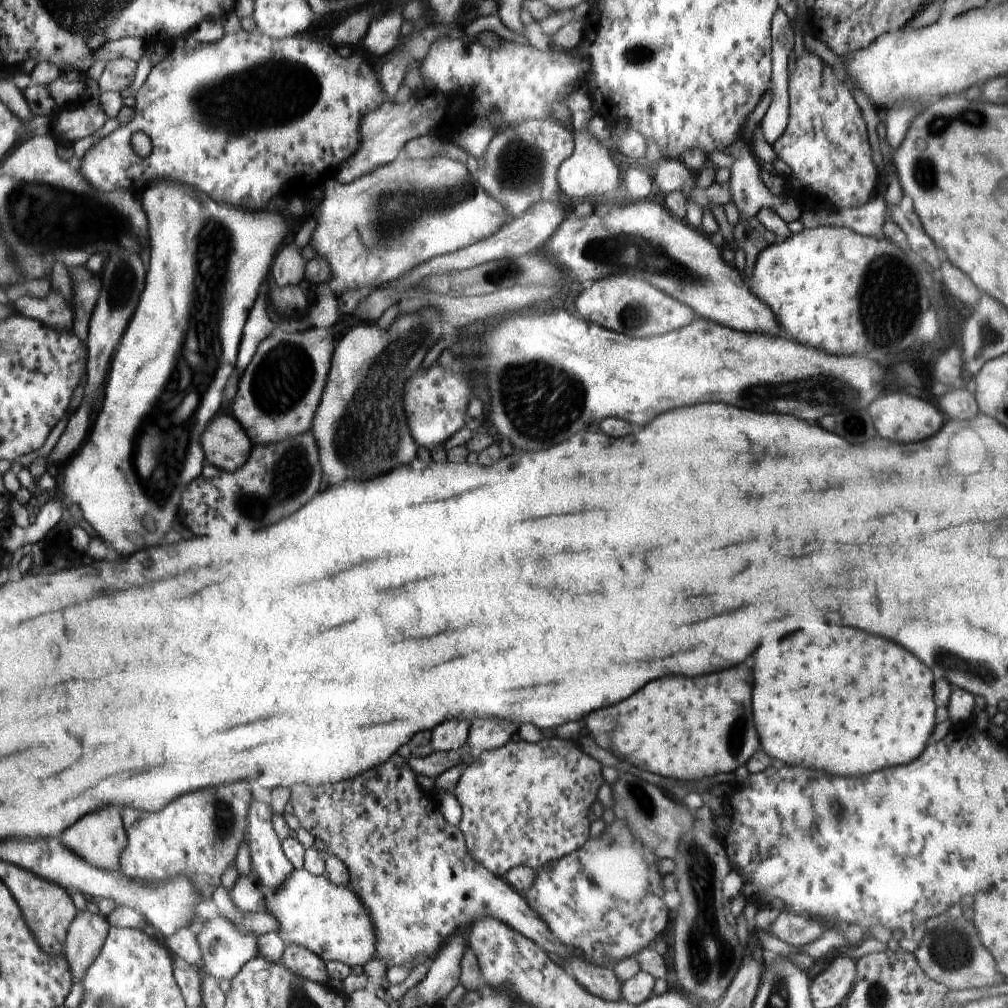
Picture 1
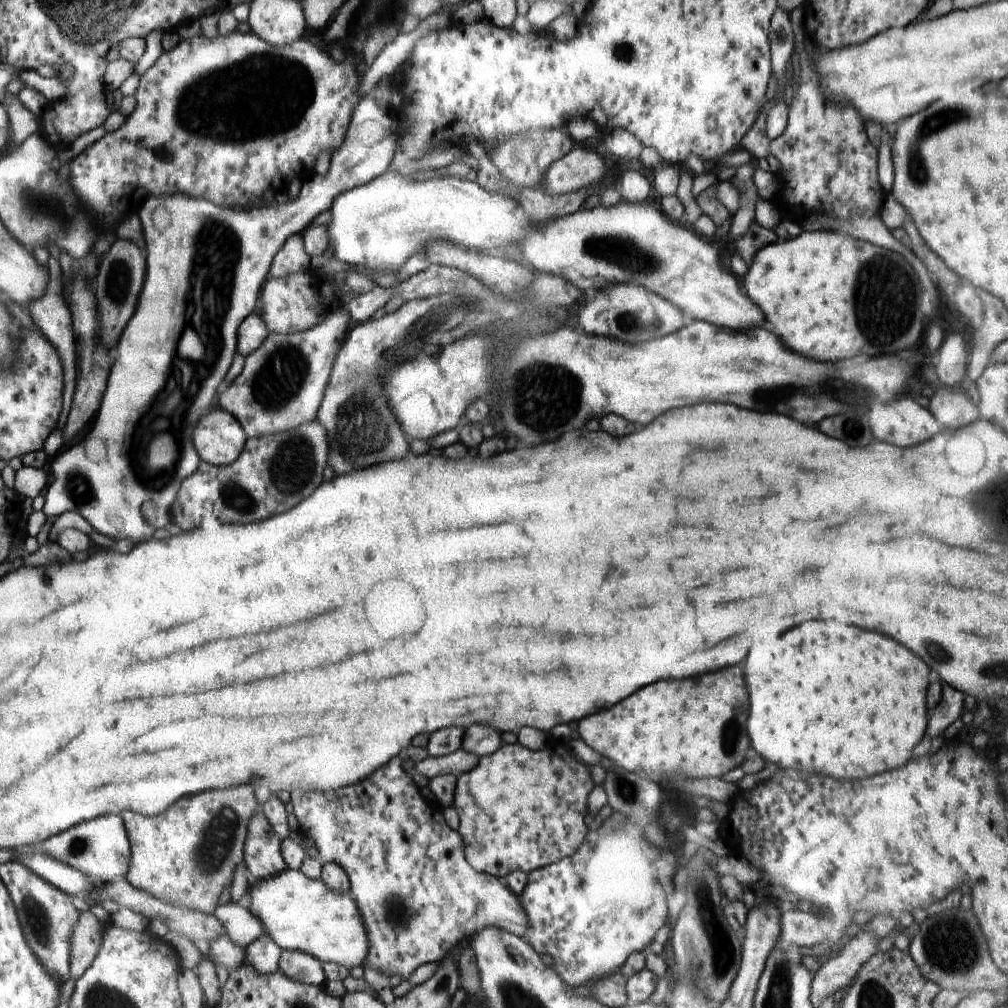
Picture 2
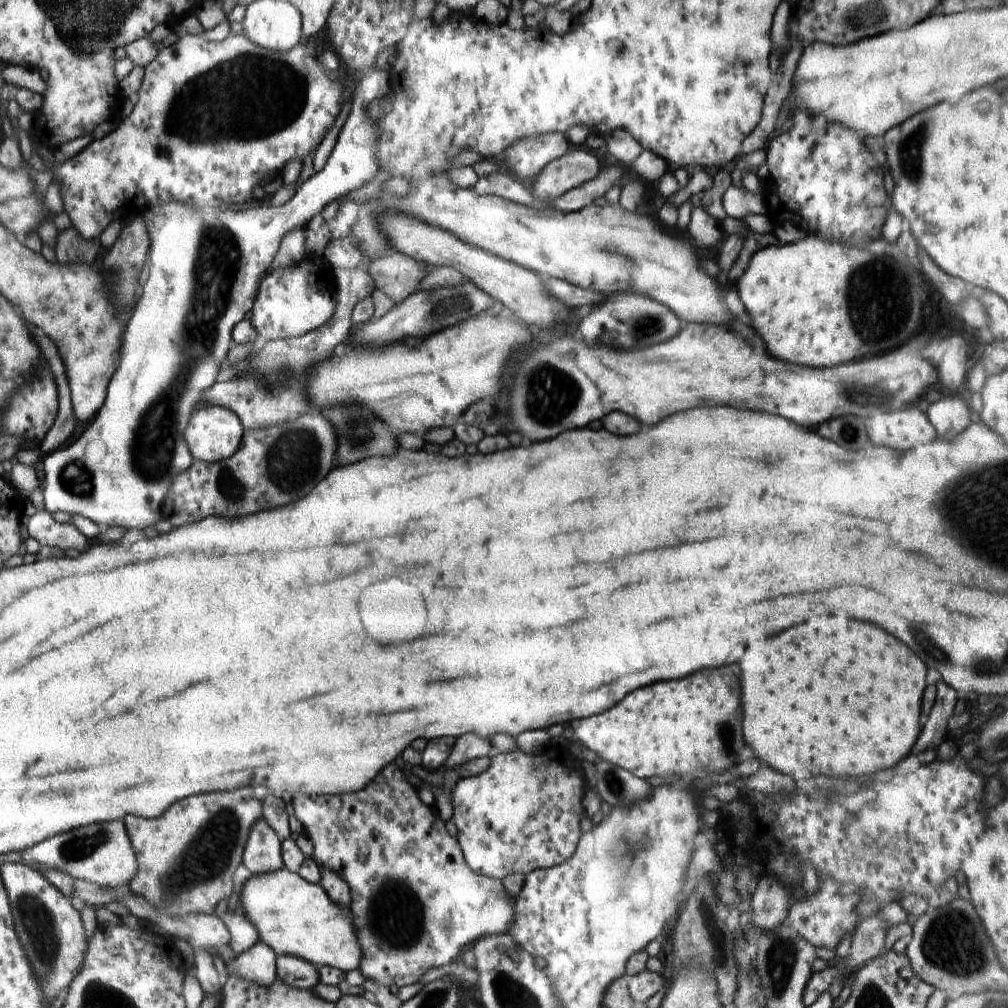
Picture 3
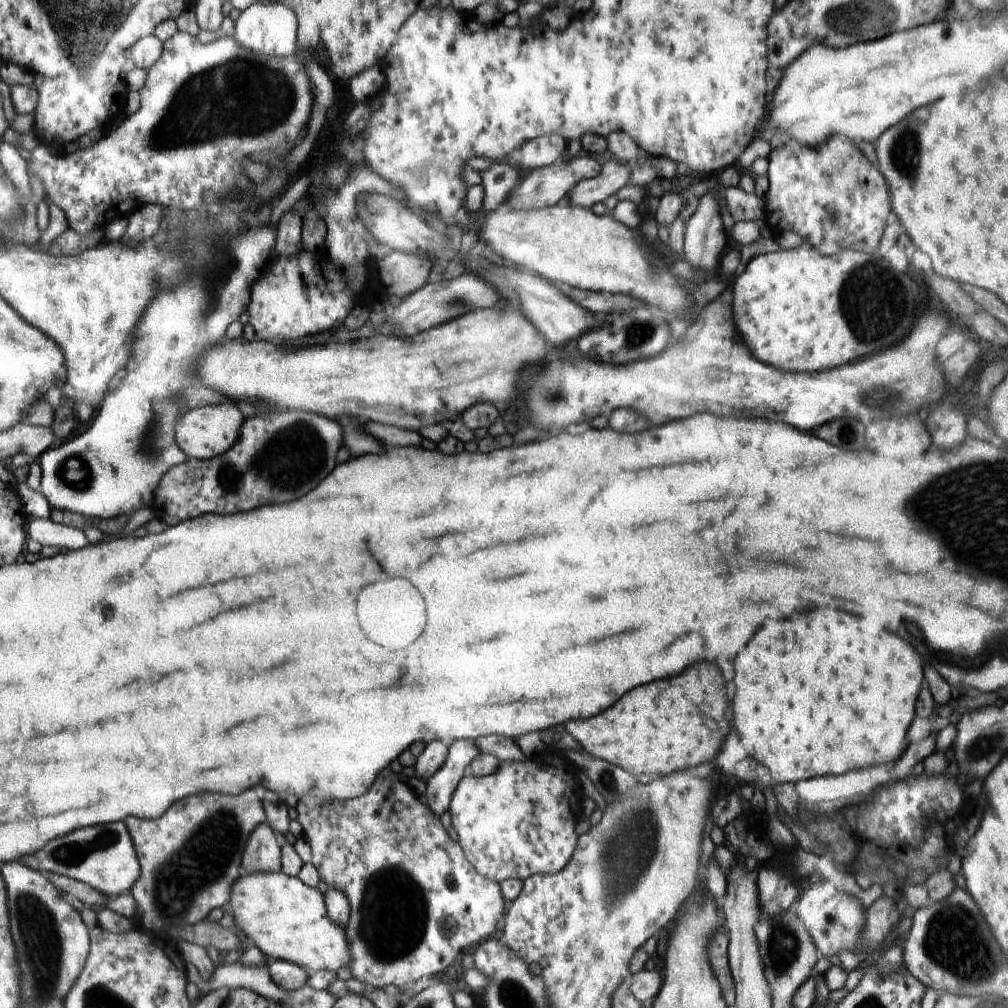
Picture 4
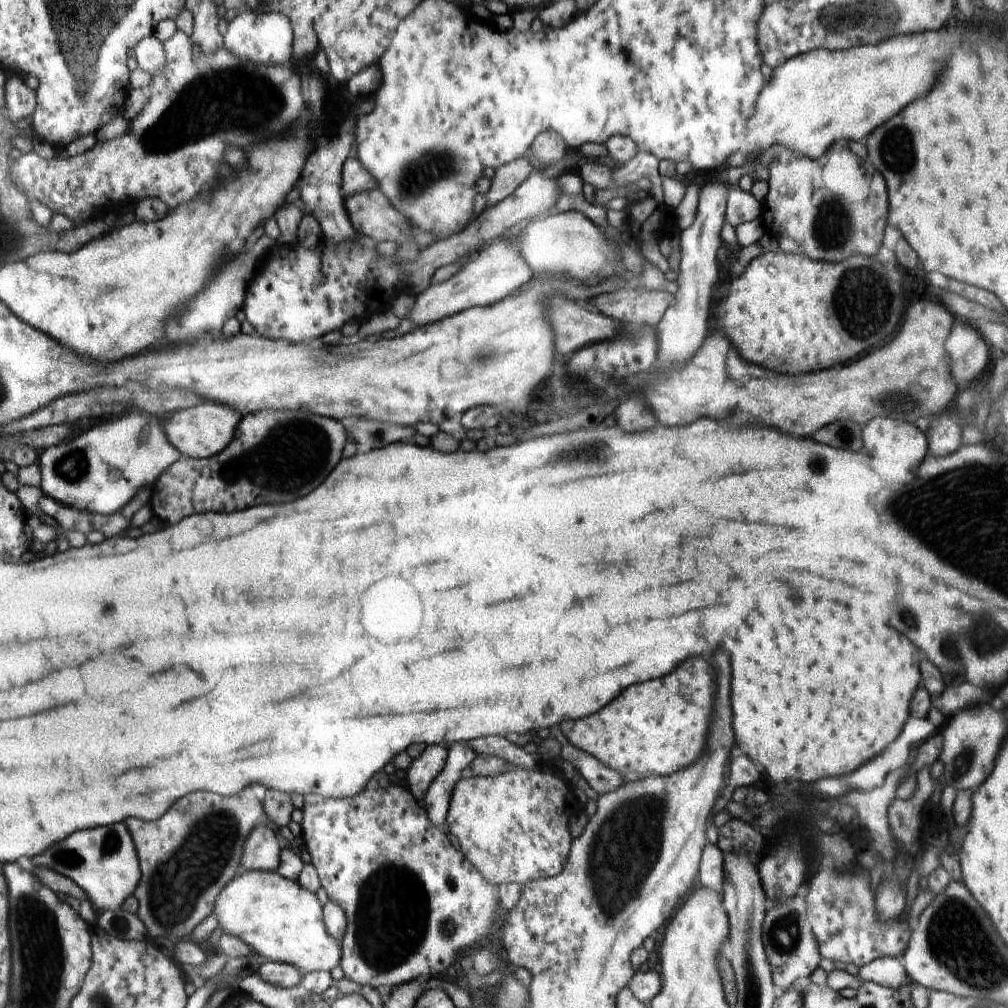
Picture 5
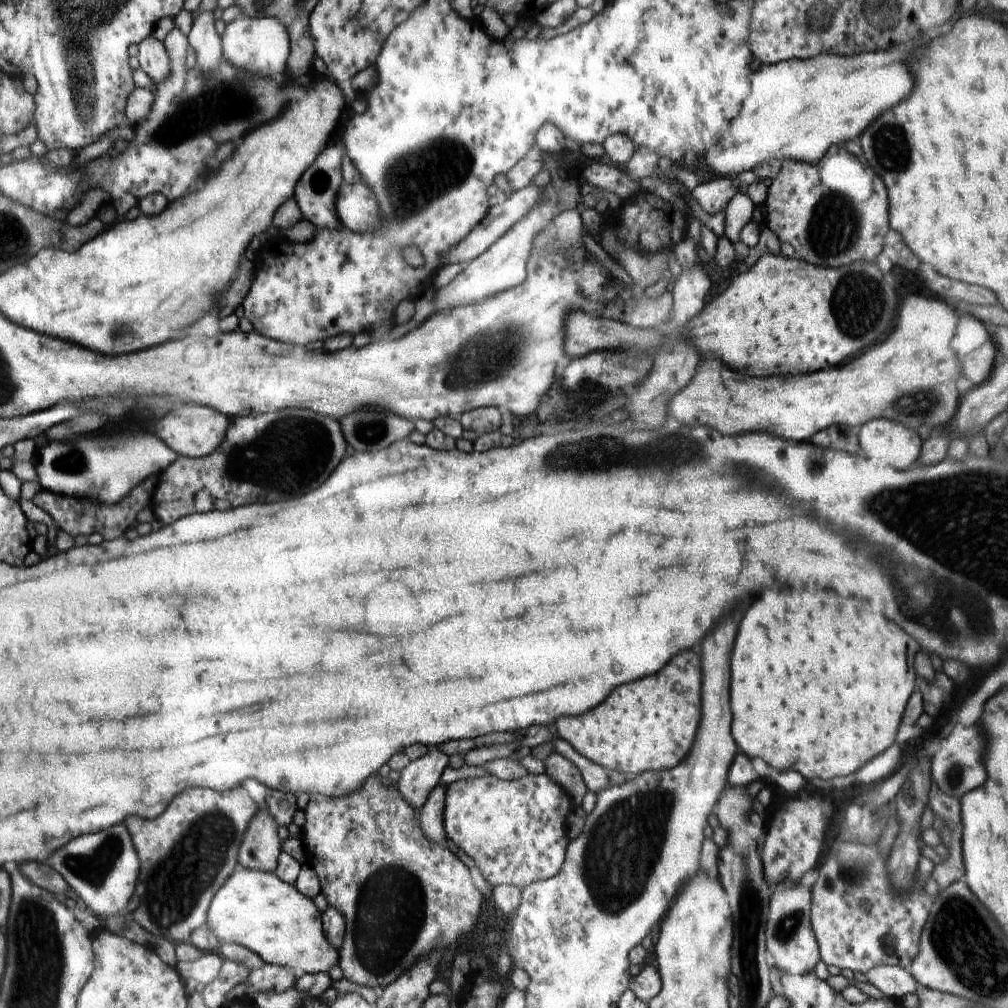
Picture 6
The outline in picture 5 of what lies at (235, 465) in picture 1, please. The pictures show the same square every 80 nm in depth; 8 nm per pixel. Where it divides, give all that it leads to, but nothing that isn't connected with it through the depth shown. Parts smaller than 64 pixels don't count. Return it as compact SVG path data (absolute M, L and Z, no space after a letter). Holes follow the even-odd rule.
M202 400L193 407L186 407L171 413L168 417L168 424L164 424L164 428L169 441L181 451L182 456L205 459L216 457L229 446L236 436L241 418L241 414L230 407Z

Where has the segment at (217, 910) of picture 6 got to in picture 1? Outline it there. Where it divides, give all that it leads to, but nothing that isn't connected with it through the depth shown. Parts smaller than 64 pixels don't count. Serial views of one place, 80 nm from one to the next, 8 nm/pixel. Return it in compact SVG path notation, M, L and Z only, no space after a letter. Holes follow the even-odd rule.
M296 869L290 878L286 880L281 889L277 891L264 890L266 909L277 920L277 933L286 943L292 943L307 949L312 949L320 955L324 962L338 961L347 964L349 967L364 966L369 960L375 958L377 952L376 928L364 902L353 888L340 886L324 875L316 876L310 874L306 869Z

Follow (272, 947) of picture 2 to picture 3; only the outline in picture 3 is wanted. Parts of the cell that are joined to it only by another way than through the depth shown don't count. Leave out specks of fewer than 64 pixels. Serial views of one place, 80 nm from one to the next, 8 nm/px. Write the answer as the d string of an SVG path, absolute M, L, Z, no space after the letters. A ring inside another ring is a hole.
M258 941L252 948L236 956L232 961L225 961L228 976L257 983L261 987L271 987L277 980L277 954L262 941Z

